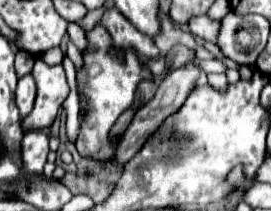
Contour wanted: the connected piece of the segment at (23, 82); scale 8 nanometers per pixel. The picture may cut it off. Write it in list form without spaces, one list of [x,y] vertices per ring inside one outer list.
[[[28,74],[18,80],[18,88],[16,88],[16,104],[24,116],[30,114],[34,106],[34,98],[36,98],[36,84],[34,84],[32,74]]]

